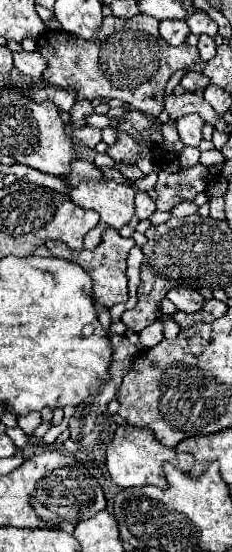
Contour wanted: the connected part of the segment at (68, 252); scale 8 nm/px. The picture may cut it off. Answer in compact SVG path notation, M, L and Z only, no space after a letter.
M109 227L109 229L105 229L105 233L103 233L101 245L99 245L97 249L93 249L93 251L87 251L87 249L83 249L83 251L73 251L73 249L69 249L65 243L61 243L61 241L49 241L49 243L45 243L45 245L47 245L49 251L53 253L53 257L71 259L73 263L77 263L79 267L83 267L83 269L87 271L87 275L93 279L93 299L95 299L99 305L111 309L113 305L127 301L127 297L129 297L127 291L129 291L129 289L127 289L127 275L125 275L127 265L125 265L125 261L127 261L129 249L135 247L135 241L133 241L131 237L129 237L129 239L123 239L123 237L117 233L117 229Z

